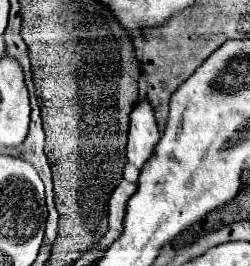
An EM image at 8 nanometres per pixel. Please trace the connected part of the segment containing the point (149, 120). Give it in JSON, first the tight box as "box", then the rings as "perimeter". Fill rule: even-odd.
{"box":[127,98,159,168],"perimeter":[[[143,98],[135,104],[129,122],[129,142],[127,142],[127,162],[143,168],[143,164],[153,154],[155,144],[159,142],[159,128],[155,120],[153,106]]]}

